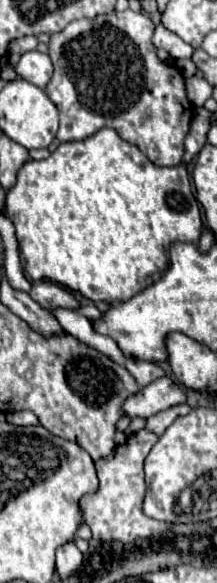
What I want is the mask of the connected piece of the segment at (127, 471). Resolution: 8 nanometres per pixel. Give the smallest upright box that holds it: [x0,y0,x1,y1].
[80,429,166,541]

